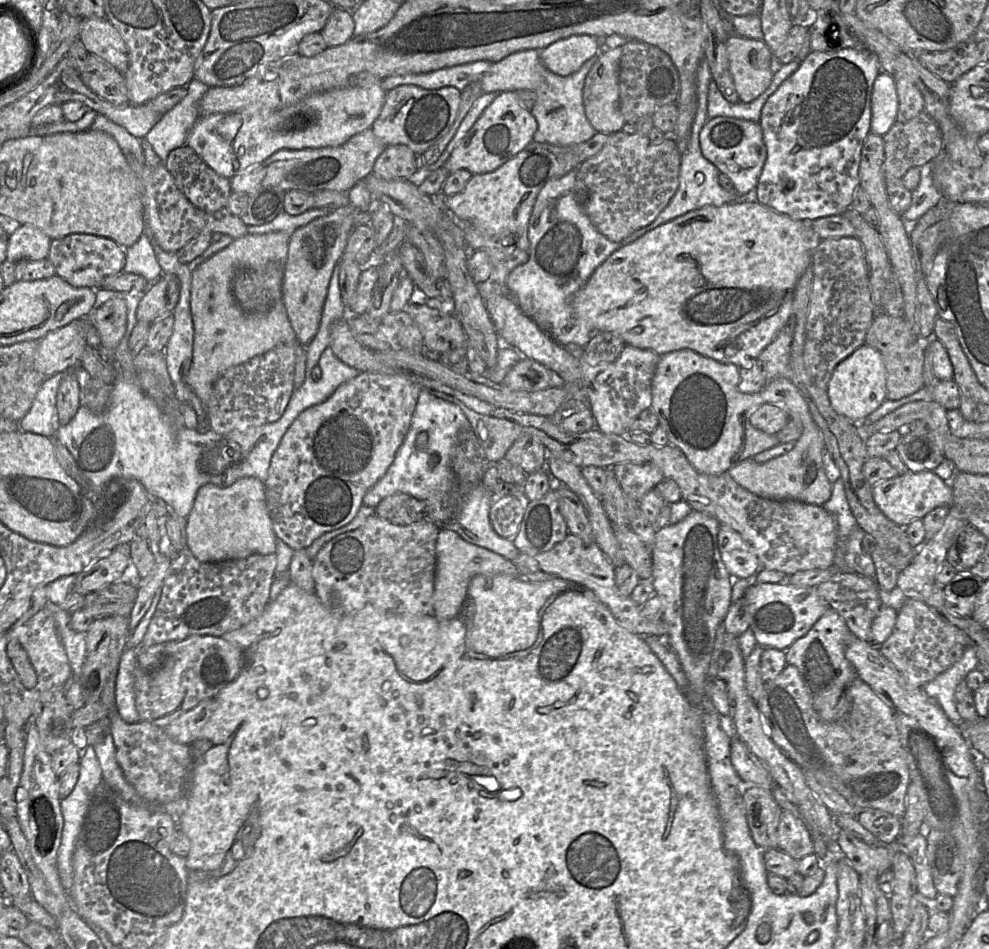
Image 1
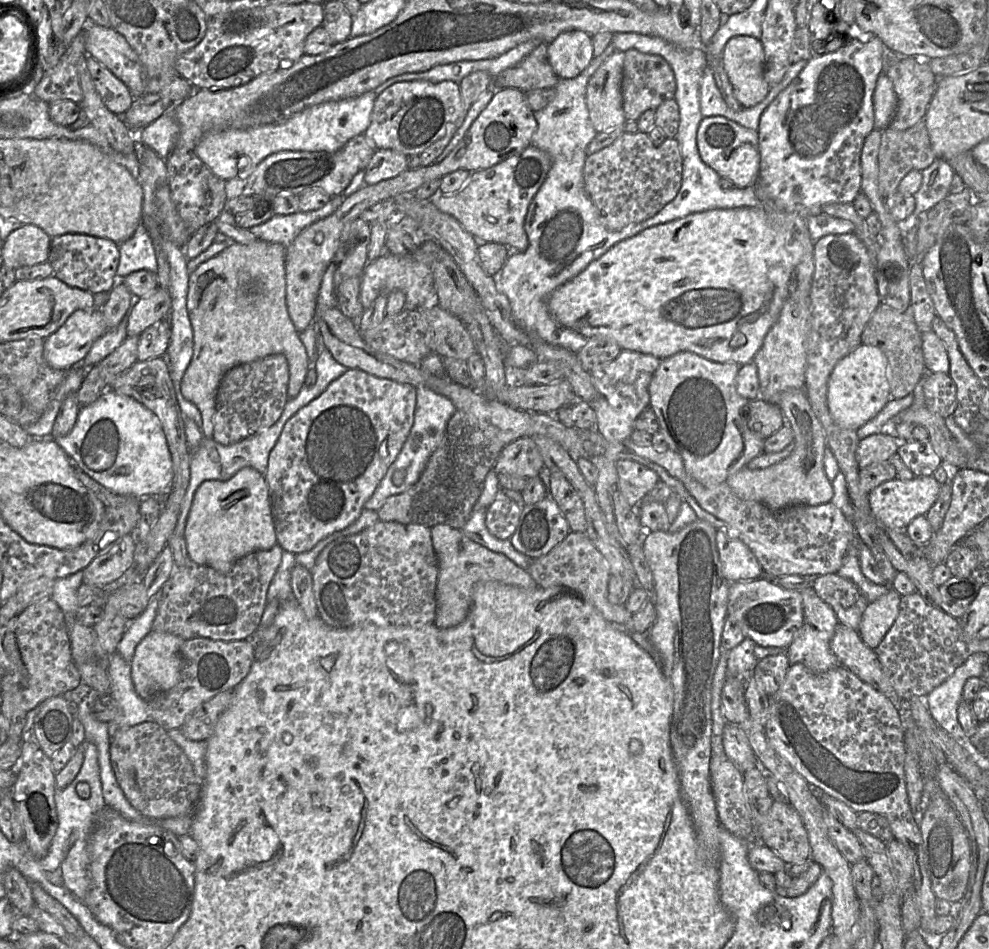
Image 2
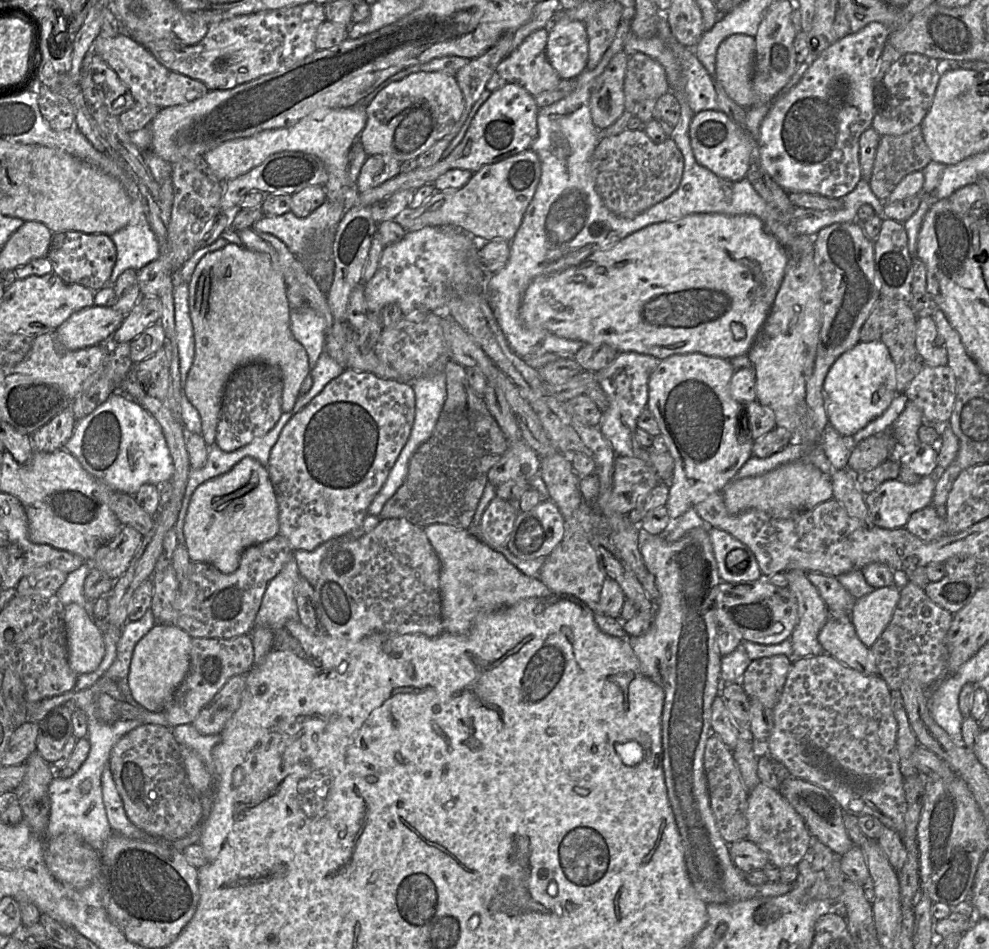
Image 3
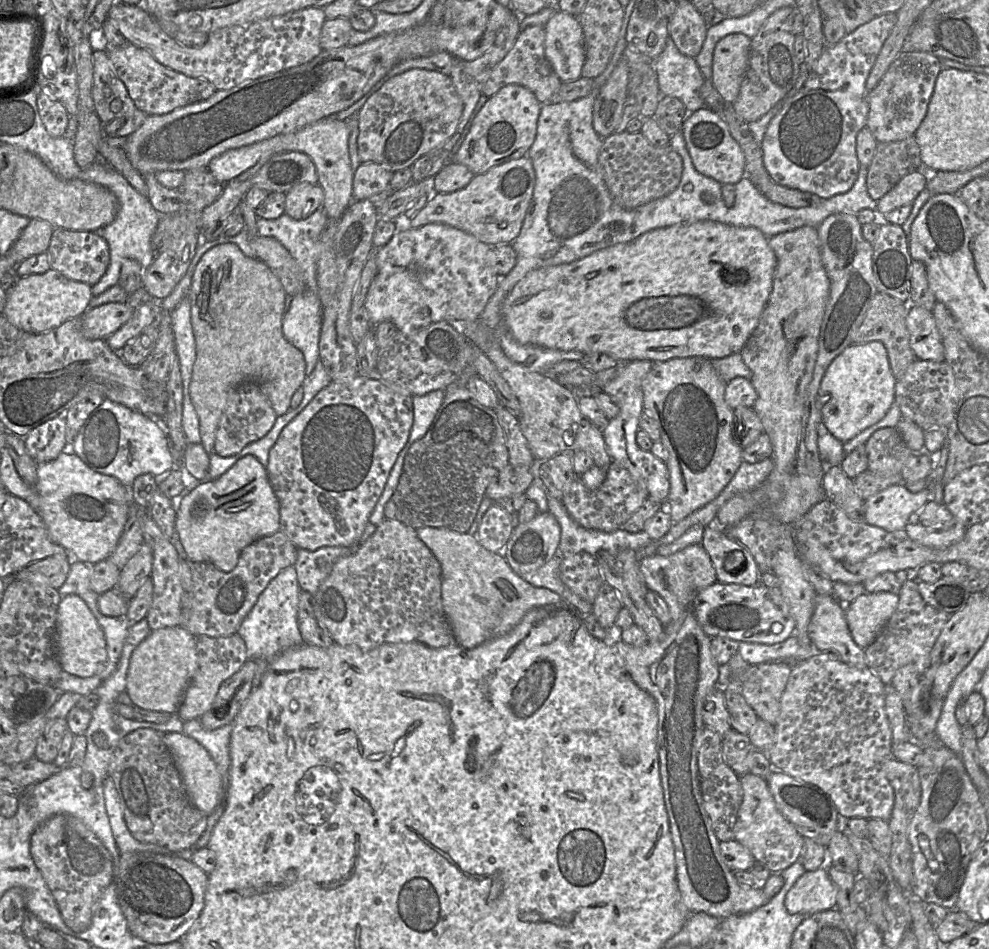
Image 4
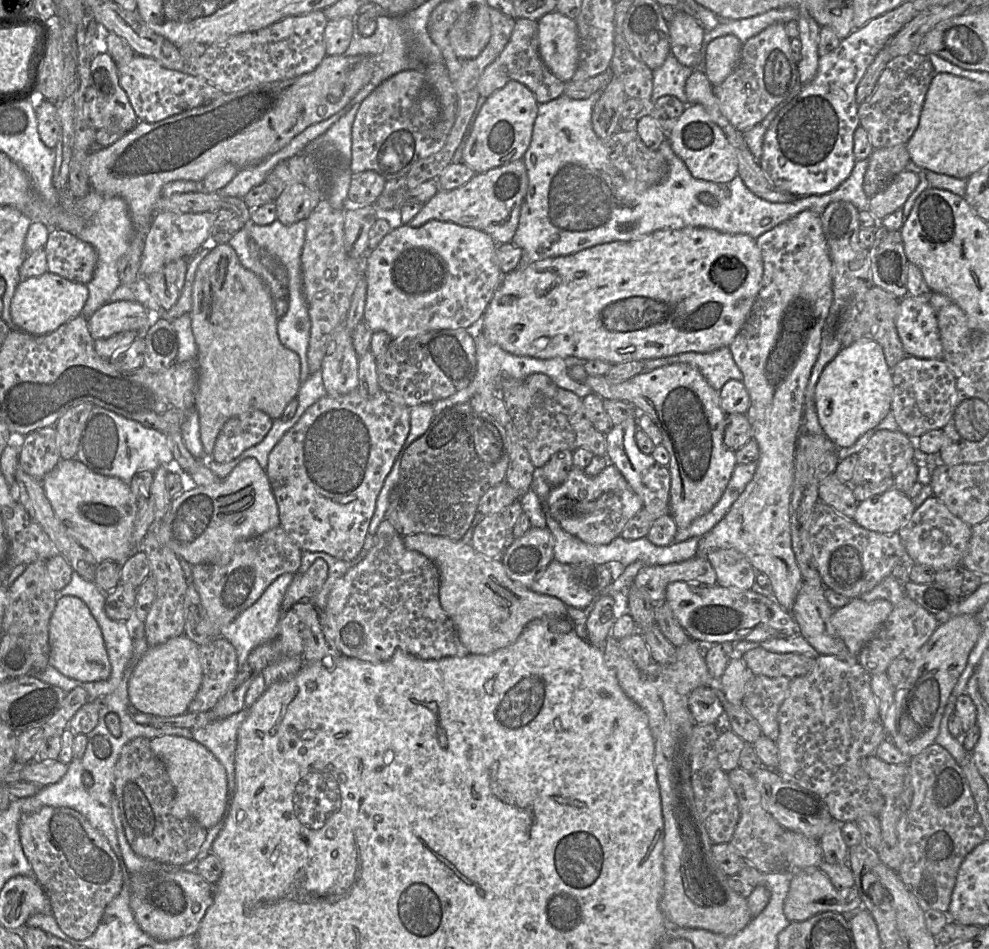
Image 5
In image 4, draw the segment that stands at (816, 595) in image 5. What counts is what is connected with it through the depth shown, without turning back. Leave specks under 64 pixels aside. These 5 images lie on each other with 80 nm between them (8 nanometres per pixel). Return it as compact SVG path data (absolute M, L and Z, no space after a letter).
M817 595L808 626L810 641L819 652L833 654L848 665L865 668L865 650L853 640L845 609L833 596Z

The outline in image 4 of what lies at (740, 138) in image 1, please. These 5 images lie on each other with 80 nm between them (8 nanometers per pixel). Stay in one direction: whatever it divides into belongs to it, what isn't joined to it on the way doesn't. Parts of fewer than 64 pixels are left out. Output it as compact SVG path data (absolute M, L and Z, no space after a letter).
M708 108L698 109L685 118L681 131L693 165L700 174L720 184L736 184L744 176L744 153L720 115Z

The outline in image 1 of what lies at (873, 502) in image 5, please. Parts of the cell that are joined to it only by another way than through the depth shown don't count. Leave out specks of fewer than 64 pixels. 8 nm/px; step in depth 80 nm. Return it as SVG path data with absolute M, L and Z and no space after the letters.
M934 471L901 473L900 475L872 486L873 498L882 513L893 523L906 527L916 519L923 519L930 511L940 506L950 507L953 491L949 482Z

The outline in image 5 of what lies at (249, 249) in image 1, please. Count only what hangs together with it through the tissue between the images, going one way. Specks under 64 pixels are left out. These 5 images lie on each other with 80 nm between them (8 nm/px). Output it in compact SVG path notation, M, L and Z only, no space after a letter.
M229 243L217 244L200 262L193 282L192 308L190 311L190 317L192 321L192 332L197 346L196 363L198 381L195 393L195 408L199 416L200 440L204 452L209 458L212 455L216 438L221 428L223 427L224 423L231 417L253 409L265 412L273 420L281 417L287 404L297 396L300 390L302 383L300 378L300 358L294 351L286 348L279 340L277 332L277 323L279 317L275 312L273 299L267 287L259 278L259 276L241 264L236 251Z

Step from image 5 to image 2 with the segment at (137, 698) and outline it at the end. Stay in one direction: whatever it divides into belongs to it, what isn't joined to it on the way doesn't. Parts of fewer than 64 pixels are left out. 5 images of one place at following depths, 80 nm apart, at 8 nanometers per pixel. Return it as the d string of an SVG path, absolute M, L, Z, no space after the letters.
M150 631L137 645L131 660L131 678L136 693L143 700L173 688L180 677L181 647L184 639L174 634Z

